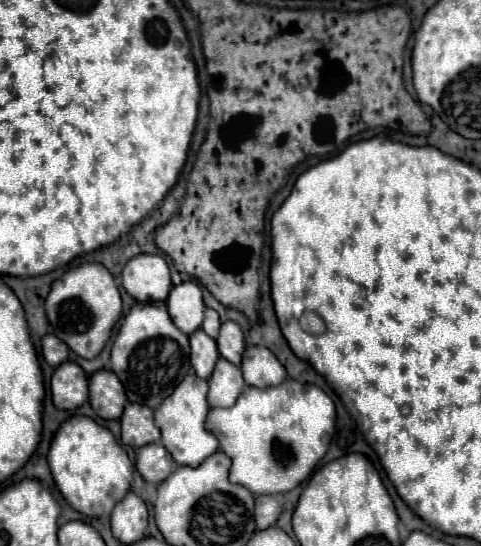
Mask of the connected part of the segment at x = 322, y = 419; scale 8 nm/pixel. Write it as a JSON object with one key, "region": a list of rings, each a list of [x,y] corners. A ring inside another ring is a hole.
{"region":[[[288,380],[270,388],[246,388],[234,406],[212,408],[206,418],[206,428],[218,438],[220,450],[230,456],[230,482],[246,486],[252,494],[284,494],[304,482],[326,454],[336,426],[334,402],[316,386],[298,380]]]}

